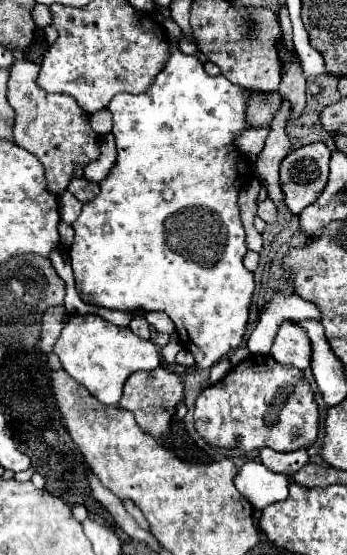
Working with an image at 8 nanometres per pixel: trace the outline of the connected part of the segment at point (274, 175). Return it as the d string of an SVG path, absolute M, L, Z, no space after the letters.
M283 100L273 116L273 124L271 124L271 132L267 136L265 148L257 156L257 162L255 162L255 174L261 182L261 186L267 188L267 198L275 202L277 212L287 222L293 222L295 216L283 204L283 192L279 186L279 164L281 164L283 156L289 154L289 150L293 148L289 136L285 134L285 126L287 126L287 120L291 118L291 114L293 114L293 106L287 100Z

